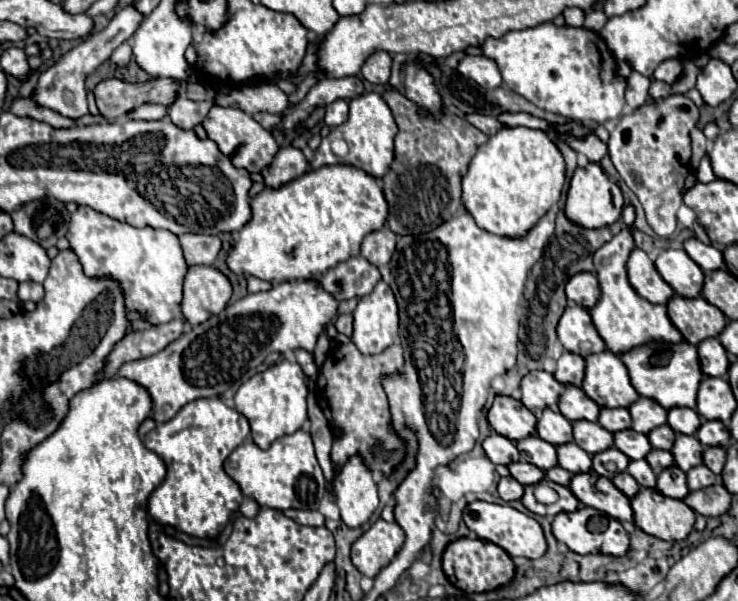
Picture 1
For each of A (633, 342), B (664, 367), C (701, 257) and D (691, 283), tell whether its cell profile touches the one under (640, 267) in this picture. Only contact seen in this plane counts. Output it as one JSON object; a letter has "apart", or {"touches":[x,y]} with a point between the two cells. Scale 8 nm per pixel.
{"A":{"touches":[633,287]},"B":"apart","C":"apart","D":{"touches":[662,277]}}

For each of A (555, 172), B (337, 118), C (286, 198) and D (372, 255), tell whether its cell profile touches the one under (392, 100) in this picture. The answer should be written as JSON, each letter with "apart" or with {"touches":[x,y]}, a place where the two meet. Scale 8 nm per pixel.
{"A":{"touches":[466,172]},"B":"apart","C":{"touches":[386,200]},"D":{"touches":[391,229]}}

